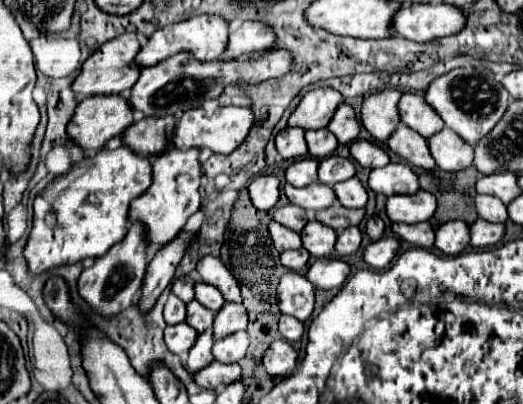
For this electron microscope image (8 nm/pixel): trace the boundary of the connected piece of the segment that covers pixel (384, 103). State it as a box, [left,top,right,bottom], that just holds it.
[361,88,401,142]

